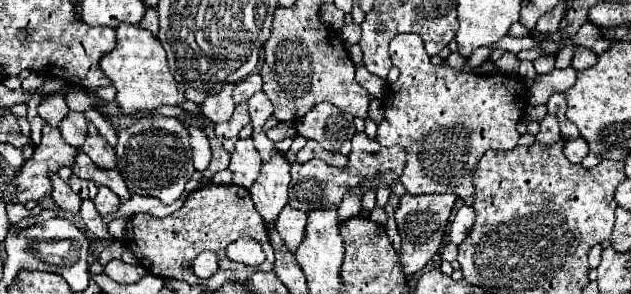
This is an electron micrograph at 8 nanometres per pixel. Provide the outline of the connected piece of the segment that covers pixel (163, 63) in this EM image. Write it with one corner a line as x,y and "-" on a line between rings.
120,25
116,29
116,39
116,49
104,55
100,67
112,79
112,85
118,89
116,103
122,107
124,113
156,109
162,105
182,105
182,101
186,101
184,85
172,77
166,53
160,41
150,31
144,31
138,25

